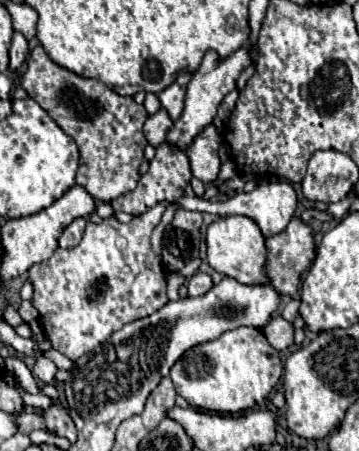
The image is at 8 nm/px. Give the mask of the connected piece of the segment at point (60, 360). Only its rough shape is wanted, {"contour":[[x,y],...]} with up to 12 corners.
{"contour":[[54,348],[40,352],[48,356],[58,368],[70,370],[72,362]]}

